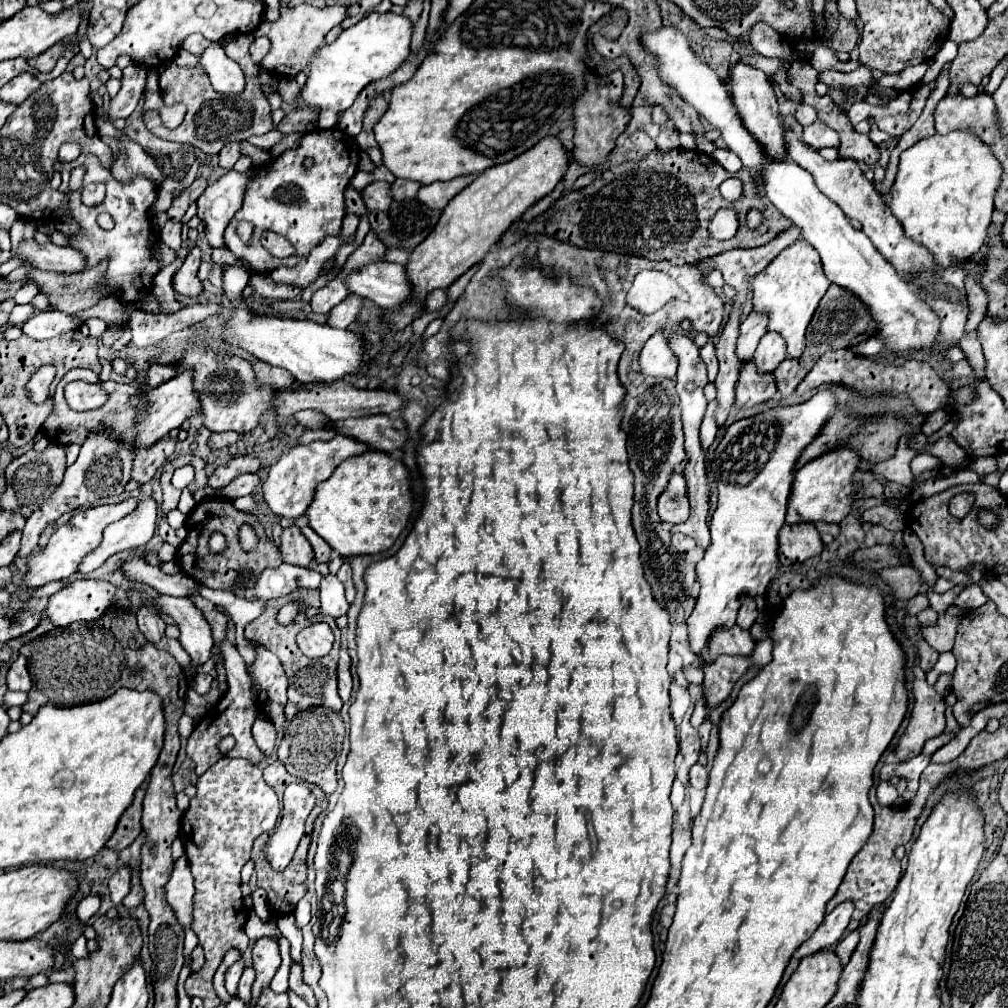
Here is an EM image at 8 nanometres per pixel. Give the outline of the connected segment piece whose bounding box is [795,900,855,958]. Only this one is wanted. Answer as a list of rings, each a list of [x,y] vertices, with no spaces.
[[[845,900],[841,902],[833,912],[829,912],[823,920],[823,924],[813,932],[813,936],[803,942],[797,952],[795,952],[795,958],[803,958],[803,956],[809,956],[813,952],[819,952],[827,946],[833,946],[841,940],[849,920],[851,920],[851,914],[853,914],[853,900]]]

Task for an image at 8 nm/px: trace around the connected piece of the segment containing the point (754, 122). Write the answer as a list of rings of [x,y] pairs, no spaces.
[[[741,62],[729,68],[729,76],[731,76],[729,86],[731,86],[733,102],[737,104],[737,110],[741,112],[745,126],[753,132],[753,136],[757,136],[757,140],[761,140],[761,144],[765,144],[769,156],[777,156],[777,160],[785,158],[785,140],[781,140],[781,120],[779,120],[779,108],[777,108],[777,98],[775,98],[771,78],[763,70],[757,70]]]

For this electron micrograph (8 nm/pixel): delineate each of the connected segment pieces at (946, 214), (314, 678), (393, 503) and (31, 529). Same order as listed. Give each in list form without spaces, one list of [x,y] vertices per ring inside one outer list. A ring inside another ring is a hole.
[[[949,132],[945,136],[933,134],[929,138],[919,140],[911,148],[907,148],[899,158],[897,178],[891,188],[891,212],[899,218],[905,228],[905,234],[913,240],[919,240],[929,252],[933,252],[935,260],[941,266],[949,266],[953,262],[965,262],[973,258],[979,248],[987,240],[987,230],[993,214],[995,192],[1001,184],[1001,164],[993,156],[991,148],[973,132]]]
[[[297,588],[293,592],[286,596],[279,596],[279,598],[273,598],[267,602],[267,608],[265,612],[253,620],[247,628],[245,628],[245,638],[247,640],[255,640],[255,642],[261,642],[265,644],[265,648],[269,648],[283,664],[283,670],[289,678],[289,688],[287,688],[287,706],[285,706],[285,716],[287,716],[287,722],[291,722],[299,712],[305,712],[309,708],[317,708],[317,706],[325,706],[325,708],[331,708],[335,714],[341,712],[341,698],[337,694],[337,662],[339,662],[339,648],[341,648],[341,630],[337,628],[335,620],[333,618],[325,618],[321,614],[313,616],[313,618],[307,618],[305,614],[301,614],[297,618],[297,622],[293,626],[279,626],[277,620],[275,620],[275,614],[279,612],[279,608],[287,602],[287,600],[293,600],[293,598],[301,598],[305,600],[307,606],[313,606],[313,608],[320,607],[320,595],[319,589],[307,589],[307,588]],[[317,620],[323,620],[323,622],[329,622],[329,626],[333,626],[333,634],[335,634],[335,644],[333,644],[333,650],[325,656],[325,658],[307,658],[297,642],[295,642],[295,636],[301,628],[305,628],[309,622],[317,622]]]
[[[367,450],[361,456],[345,460],[331,478],[315,488],[315,498],[307,508],[309,526],[343,558],[389,550],[405,530],[411,512],[409,470],[401,460],[381,450]]]
[[[101,426],[101,428],[97,428],[89,434],[85,444],[81,446],[79,458],[75,460],[73,466],[67,468],[65,478],[63,478],[61,486],[57,488],[57,492],[53,492],[53,496],[49,496],[49,500],[45,500],[41,504],[41,508],[37,508],[37,512],[33,512],[29,516],[29,520],[23,528],[23,538],[21,538],[21,548],[17,552],[17,558],[25,560],[35,550],[35,546],[39,544],[41,532],[49,524],[53,524],[61,514],[91,506],[93,502],[107,498],[107,496],[119,496],[125,490],[125,484],[129,482],[129,472],[131,472],[133,450],[129,446],[123,446],[119,442],[109,440],[103,432],[105,432],[105,426]]]

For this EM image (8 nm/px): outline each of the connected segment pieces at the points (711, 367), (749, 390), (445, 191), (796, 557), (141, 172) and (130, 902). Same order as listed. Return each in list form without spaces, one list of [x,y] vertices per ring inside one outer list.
[[[709,338],[709,342],[701,348],[701,358],[703,358],[703,362],[707,364],[709,382],[713,382],[715,376],[717,376],[717,356],[715,356],[715,344],[713,344],[711,338]]]
[[[753,360],[745,362],[739,370],[739,380],[735,386],[735,404],[753,406],[773,398],[777,392],[773,374],[759,374]]]
[[[467,174],[461,178],[447,180],[447,182],[433,182],[433,184],[421,186],[421,190],[417,192],[417,198],[429,208],[445,208],[447,202],[455,194],[459,194],[465,186],[469,186],[473,180],[475,180],[475,174]]]
[[[813,522],[785,524],[779,532],[779,562],[791,566],[821,554],[823,542]]]
[[[101,136],[113,150],[113,166],[111,166],[111,174],[115,180],[129,184],[135,176],[145,176],[149,180],[155,182],[155,186],[159,188],[165,182],[165,176],[161,172],[161,168],[155,164],[153,156],[149,156],[139,144],[131,142],[129,138],[125,140],[117,140],[117,138],[109,138],[109,136]]]
[[[133,874],[133,878],[131,878],[131,892],[125,896],[123,904],[127,908],[135,908],[139,902],[143,902],[143,888],[139,884],[139,874]]]

